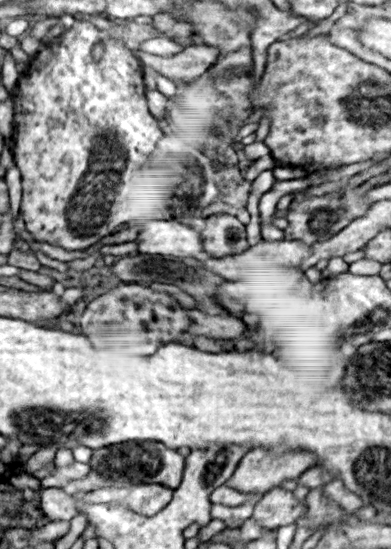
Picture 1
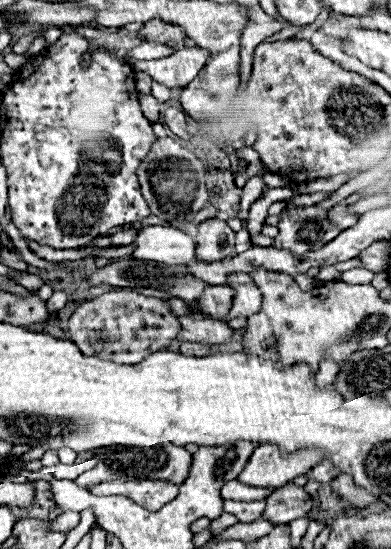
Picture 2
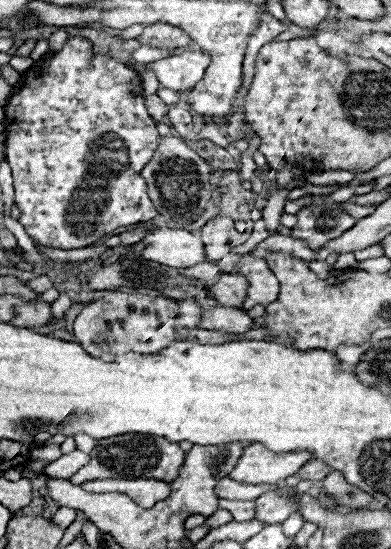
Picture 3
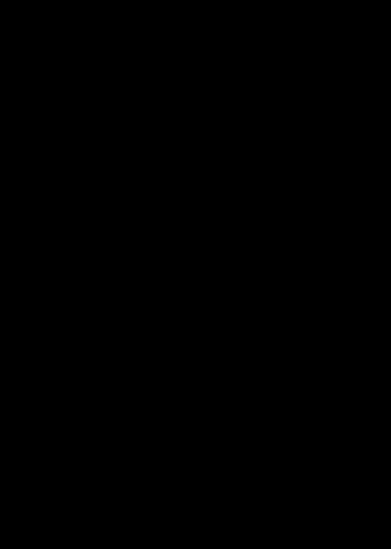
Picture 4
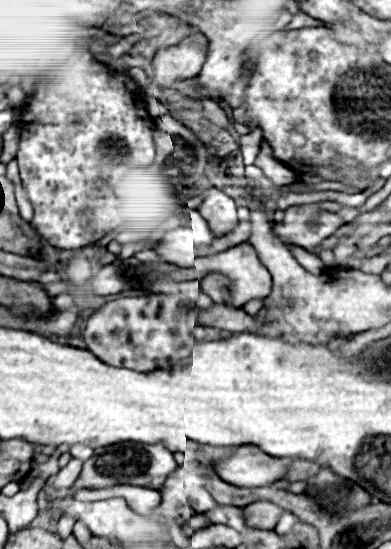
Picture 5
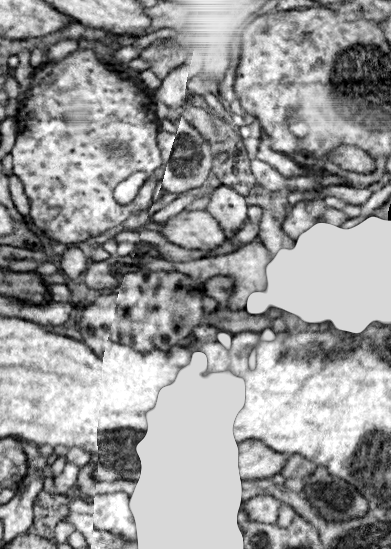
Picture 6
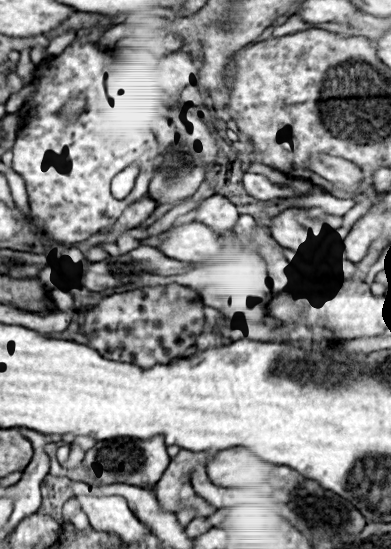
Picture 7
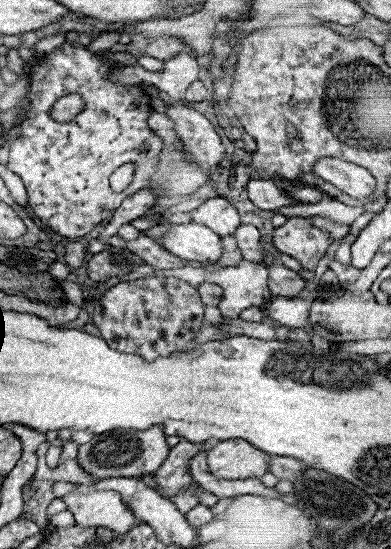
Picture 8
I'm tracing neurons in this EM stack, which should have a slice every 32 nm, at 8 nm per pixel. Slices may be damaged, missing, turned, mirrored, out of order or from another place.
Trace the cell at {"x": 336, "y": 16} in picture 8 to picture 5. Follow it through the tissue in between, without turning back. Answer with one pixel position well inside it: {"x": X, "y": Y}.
{"x": 325, "y": 5}

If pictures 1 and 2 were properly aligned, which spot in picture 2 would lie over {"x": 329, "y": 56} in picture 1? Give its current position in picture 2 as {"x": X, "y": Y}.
{"x": 311, "y": 63}

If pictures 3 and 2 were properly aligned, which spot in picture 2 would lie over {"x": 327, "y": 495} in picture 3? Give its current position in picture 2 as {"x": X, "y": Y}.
{"x": 333, "y": 496}

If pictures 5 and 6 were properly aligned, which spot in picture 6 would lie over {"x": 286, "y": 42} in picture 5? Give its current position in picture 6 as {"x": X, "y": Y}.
{"x": 274, "y": 24}

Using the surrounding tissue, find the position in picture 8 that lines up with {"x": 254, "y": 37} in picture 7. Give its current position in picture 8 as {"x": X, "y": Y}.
{"x": 262, "y": 24}

